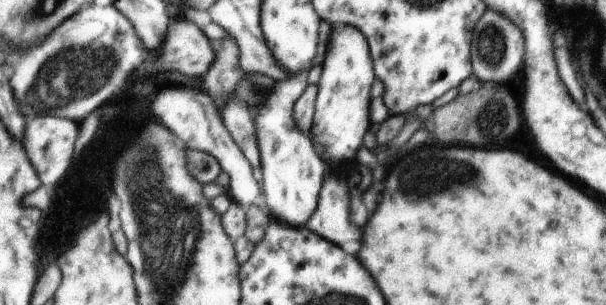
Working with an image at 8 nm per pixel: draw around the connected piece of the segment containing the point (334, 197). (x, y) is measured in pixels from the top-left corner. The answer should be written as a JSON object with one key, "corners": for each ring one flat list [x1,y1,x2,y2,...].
{"corners":[[324,174,320,188,320,210,316,218,308,222,308,228,320,234,323,239,342,244,356,242,360,238,358,230,348,222,348,192,344,178]]}

